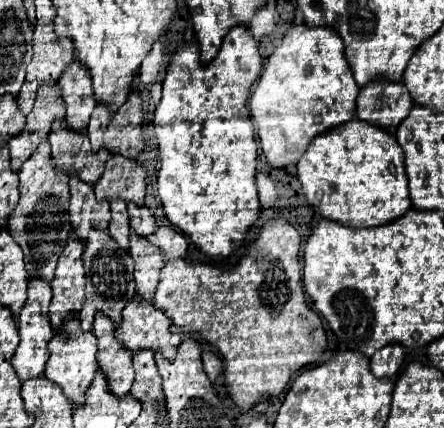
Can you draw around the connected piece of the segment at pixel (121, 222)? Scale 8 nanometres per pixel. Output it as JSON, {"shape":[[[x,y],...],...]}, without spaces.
{"shape":[[[110,201],[112,209],[112,221],[110,221],[110,235],[116,237],[118,245],[122,249],[128,249],[128,235],[130,235],[130,225],[128,225],[128,213],[126,213],[126,203],[124,201]]]}

